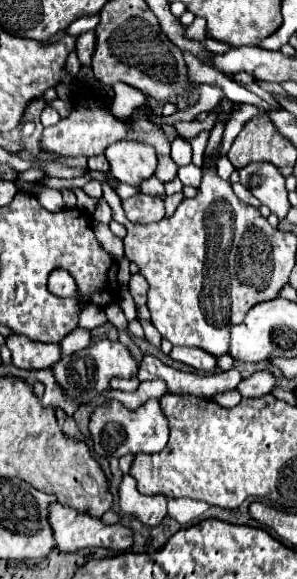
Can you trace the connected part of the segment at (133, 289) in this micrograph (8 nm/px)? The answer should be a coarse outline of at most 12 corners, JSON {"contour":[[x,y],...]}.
{"contour":[[142,274],[130,278],[130,294],[136,306],[146,304],[148,282]]}

